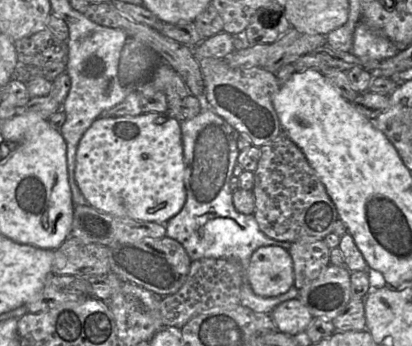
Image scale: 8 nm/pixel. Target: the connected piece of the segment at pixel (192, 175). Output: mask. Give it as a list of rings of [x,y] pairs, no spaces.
[[[204,108],[196,117],[180,122],[180,127],[186,200],[181,211],[165,223],[166,237],[178,241],[191,261],[202,258],[236,261],[244,273],[240,305],[256,314],[270,314],[279,304],[297,298],[298,289],[292,286],[286,293],[277,297],[265,298],[256,295],[246,280],[250,258],[260,247],[278,246],[288,250],[292,243],[269,238],[260,230],[254,214],[245,215],[234,208],[229,181],[240,152],[237,147],[240,134],[210,108]]]

